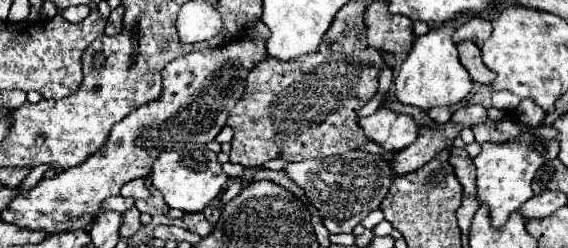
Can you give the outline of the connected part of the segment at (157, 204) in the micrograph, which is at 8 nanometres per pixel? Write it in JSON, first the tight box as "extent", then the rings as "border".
{"extent":[136,190,170,214],"border":[[[152,190],[152,196],[148,200],[136,200],[136,208],[142,212],[142,214],[166,214],[170,208],[166,206],[162,194],[158,194],[158,190]]]}

